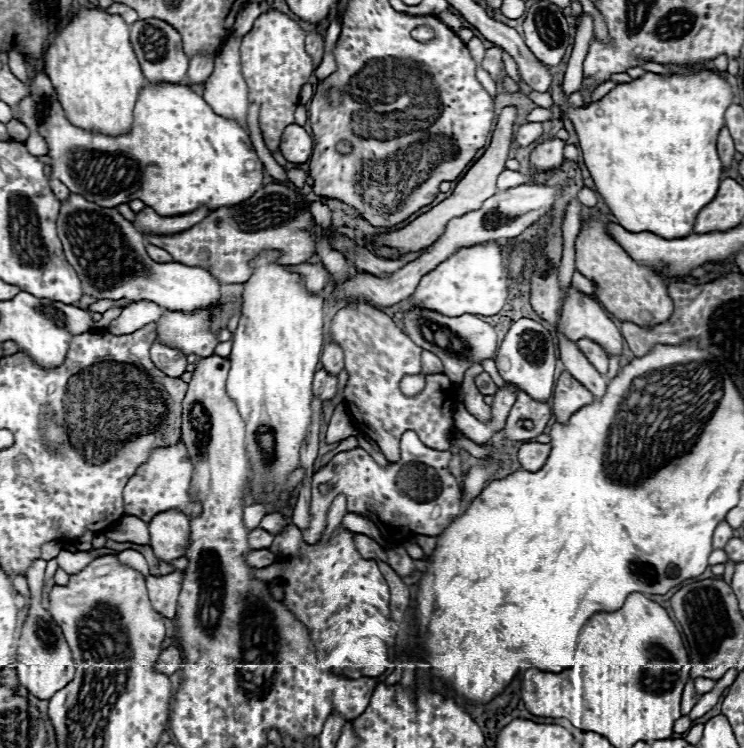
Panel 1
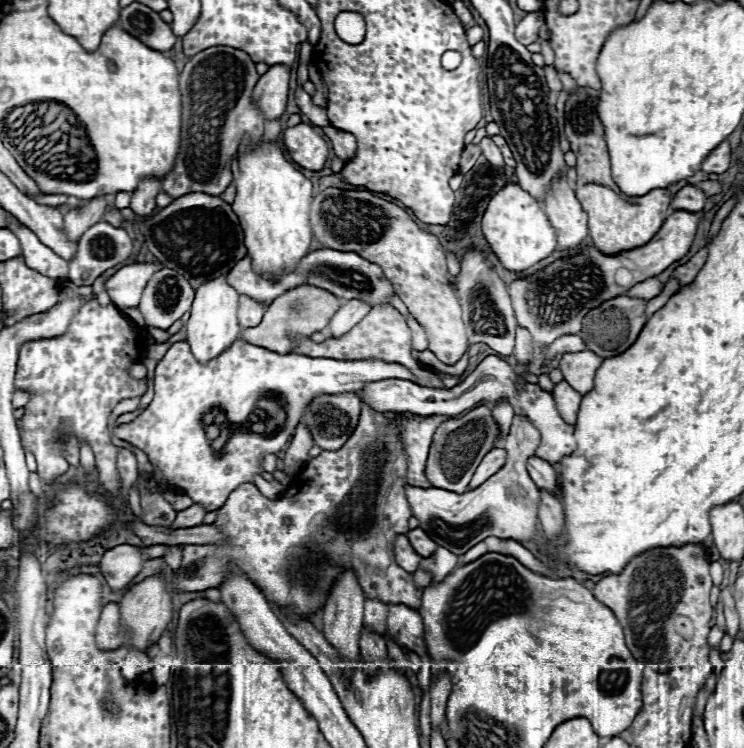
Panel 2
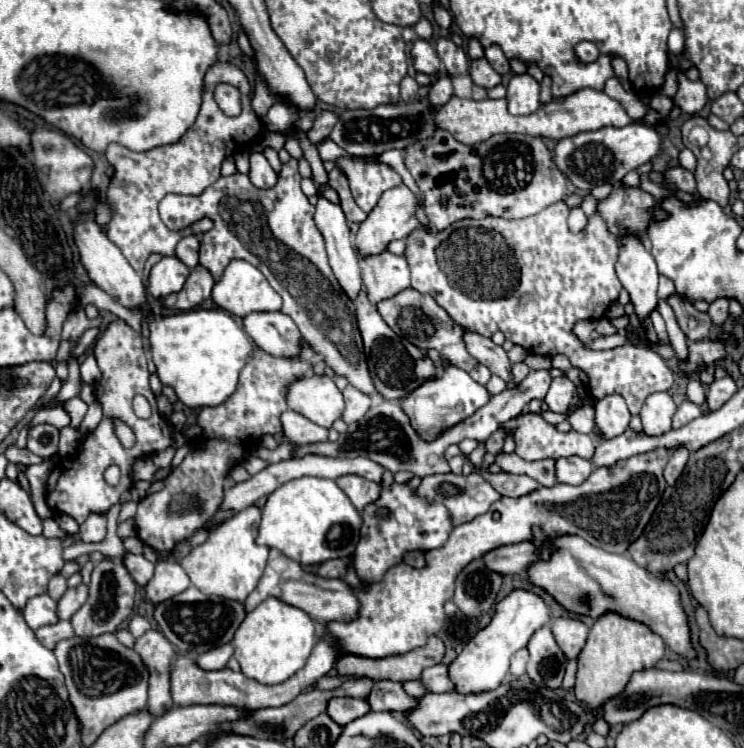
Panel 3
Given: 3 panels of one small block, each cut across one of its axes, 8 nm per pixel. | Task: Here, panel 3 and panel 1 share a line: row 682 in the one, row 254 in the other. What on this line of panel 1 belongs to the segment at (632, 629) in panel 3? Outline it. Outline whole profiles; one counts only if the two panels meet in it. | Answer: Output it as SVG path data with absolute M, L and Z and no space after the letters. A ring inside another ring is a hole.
M598 212L598 216L584 222L578 238L576 238L576 268L588 280L594 282L594 298L620 322L636 322L638 326L656 326L660 322L668 322L672 316L674 304L666 292L660 276L636 264L608 234L606 234L608 218Z

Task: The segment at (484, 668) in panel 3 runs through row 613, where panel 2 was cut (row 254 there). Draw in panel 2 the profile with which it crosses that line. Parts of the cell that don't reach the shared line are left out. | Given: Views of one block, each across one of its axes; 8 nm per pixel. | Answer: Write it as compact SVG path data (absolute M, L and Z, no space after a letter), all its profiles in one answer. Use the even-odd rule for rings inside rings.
M518 184L504 186L492 198L482 218L482 232L502 266L514 272L522 272L534 266L556 250L556 230L552 230L542 202L532 198Z

